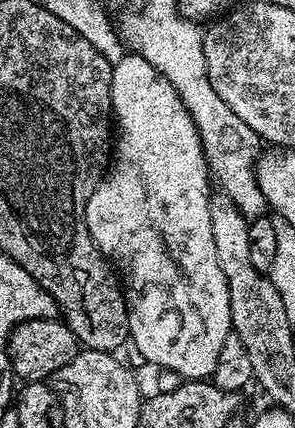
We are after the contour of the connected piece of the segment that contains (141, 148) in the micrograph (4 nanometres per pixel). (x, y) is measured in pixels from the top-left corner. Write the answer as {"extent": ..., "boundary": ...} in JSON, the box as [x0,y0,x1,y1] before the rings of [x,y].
{"extent":[86,52,233,380],"boundary":[[[135,52],[125,53],[124,58],[118,60],[116,65],[112,67],[112,117],[114,119],[114,126],[118,133],[114,138],[114,157],[111,159],[110,165],[100,183],[96,187],[96,191],[90,196],[90,200],[86,204],[86,228],[90,232],[90,236],[94,240],[96,247],[104,253],[104,257],[108,259],[109,263],[114,264],[117,271],[123,272],[122,274],[122,289],[124,292],[124,301],[128,303],[128,332],[130,335],[131,345],[136,345],[136,350],[149,362],[152,366],[158,366],[161,371],[169,370],[172,373],[176,373],[182,380],[208,380],[211,379],[214,368],[218,364],[218,352],[222,352],[222,344],[226,344],[226,336],[233,333],[232,329],[232,317],[230,316],[230,292],[228,291],[228,285],[226,284],[226,276],[222,272],[222,268],[218,265],[218,252],[214,248],[214,228],[210,228],[210,204],[212,203],[212,194],[210,189],[208,190],[208,184],[210,186],[210,175],[208,173],[208,164],[204,161],[204,149],[200,143],[200,137],[196,131],[196,125],[194,120],[188,114],[186,107],[180,103],[180,97],[178,92],[174,92],[174,88],[170,85],[161,74],[158,73],[155,68],[148,63],[142,55]]]}

